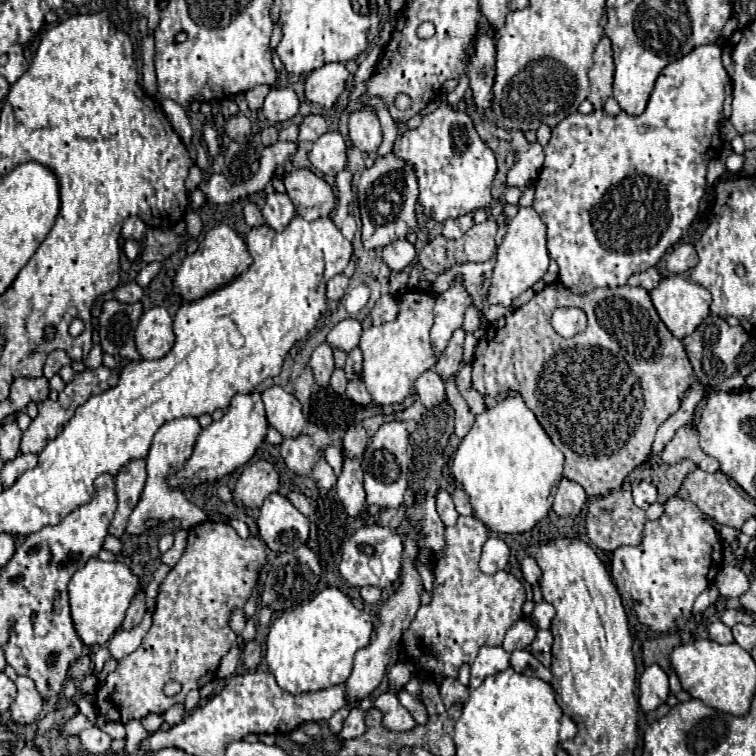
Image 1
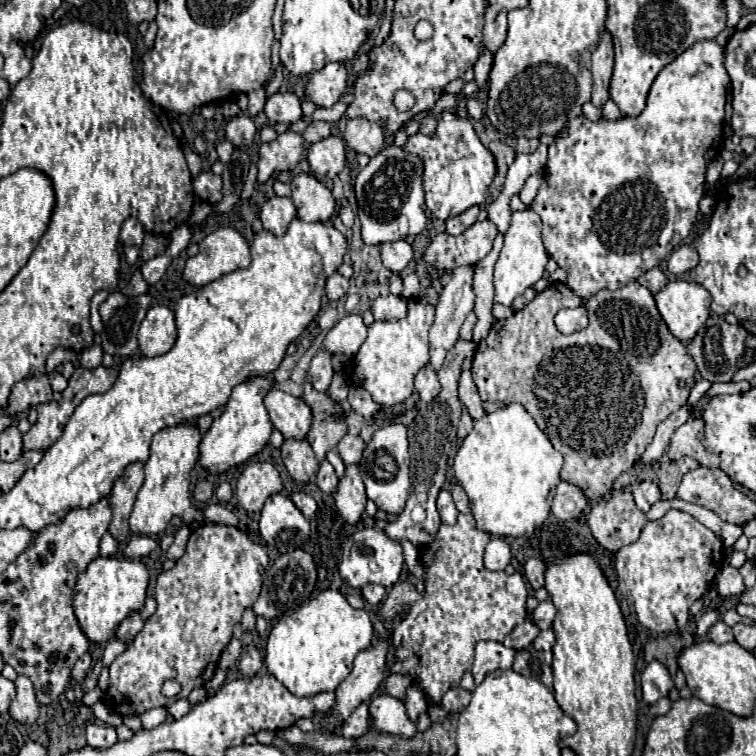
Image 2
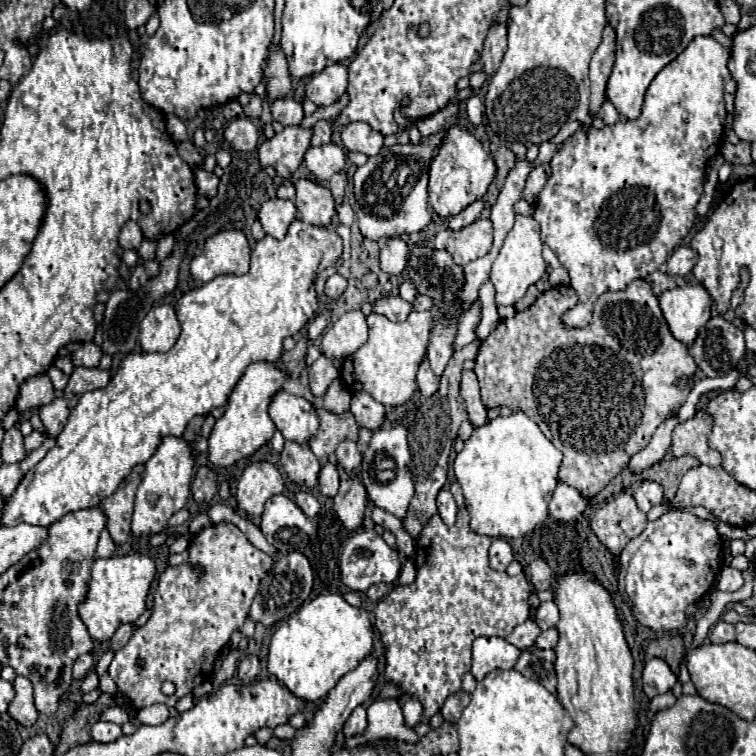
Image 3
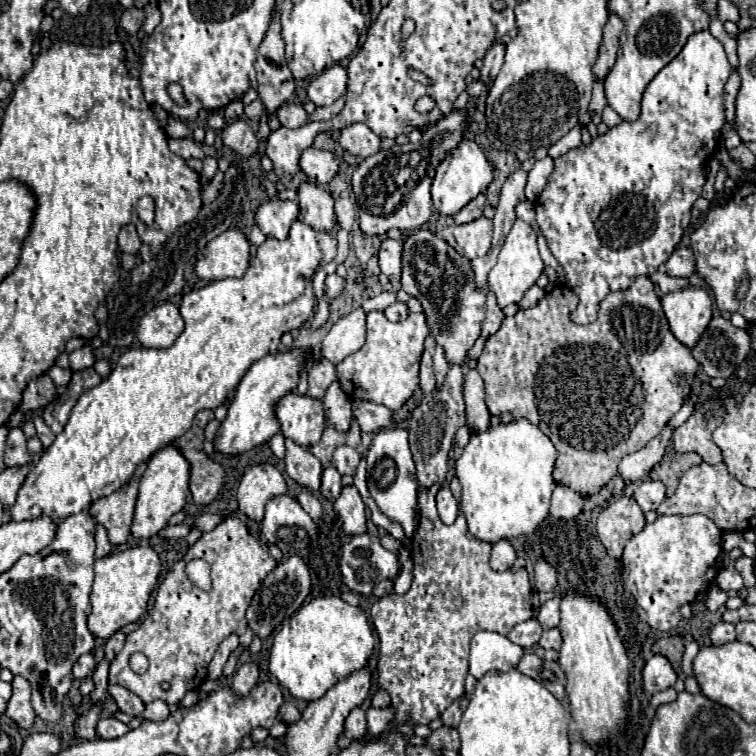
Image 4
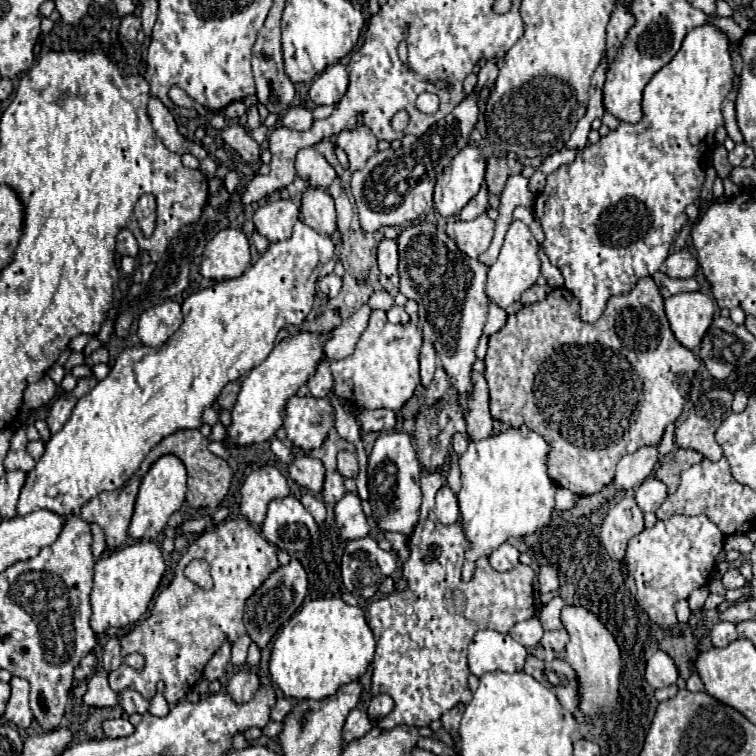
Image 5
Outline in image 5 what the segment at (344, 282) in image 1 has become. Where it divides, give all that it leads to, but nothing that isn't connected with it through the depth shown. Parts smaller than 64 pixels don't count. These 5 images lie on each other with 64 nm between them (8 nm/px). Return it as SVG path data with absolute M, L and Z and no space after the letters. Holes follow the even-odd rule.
M328 274L320 280L320 292L324 292L328 298L334 298L340 292L340 286L342 286L342 280L334 274Z

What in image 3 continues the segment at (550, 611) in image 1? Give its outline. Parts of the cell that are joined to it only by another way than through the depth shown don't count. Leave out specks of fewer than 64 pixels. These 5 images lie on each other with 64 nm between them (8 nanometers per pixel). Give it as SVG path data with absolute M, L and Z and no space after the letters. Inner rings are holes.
M542 602L536 610L536 624L542 628L542 630L548 630L548 628L554 628L558 624L558 606L554 602Z

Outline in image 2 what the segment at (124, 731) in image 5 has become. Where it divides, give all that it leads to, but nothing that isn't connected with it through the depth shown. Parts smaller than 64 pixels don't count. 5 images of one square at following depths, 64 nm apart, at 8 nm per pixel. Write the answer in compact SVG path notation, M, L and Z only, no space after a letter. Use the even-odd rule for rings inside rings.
M90 724L86 728L86 740L88 740L88 746L92 748L110 748L112 744L118 742L116 738L116 728L114 726L96 726L96 724Z

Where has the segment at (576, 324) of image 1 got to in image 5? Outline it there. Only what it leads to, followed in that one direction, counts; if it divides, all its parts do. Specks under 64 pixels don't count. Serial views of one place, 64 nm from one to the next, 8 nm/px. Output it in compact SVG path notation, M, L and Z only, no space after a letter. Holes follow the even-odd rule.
M706 22L698 28L692 28L686 36L684 36L684 42L680 46L680 50L676 52L676 56L666 64L662 66L654 76L652 80L646 84L644 88L644 118L638 122L638 124L624 124L620 122L620 126L616 130L612 130L608 136L600 138L600 142L596 144L590 144L582 150L582 154L570 162L570 164L564 164L560 166L556 172L552 172L546 180L546 188L540 196L546 196L546 202L544 202L544 212L538 214L538 220L542 224L542 230L544 230L544 252L546 256L550 258L550 262L562 272L564 280L566 280L566 288L578 298L580 302L580 318L584 322L596 322L604 308L606 308L606 302L610 296L618 296L618 294L628 294L636 282L642 278L642 276L652 276L654 272L658 272L658 268L662 266L662 262L668 258L670 254L670 248L680 232L680 228L686 224L686 206L692 204L698 196L700 196L700 190L702 190L702 184L704 184L704 168L700 164L700 158L704 152L708 152L712 146L714 146L714 132L718 126L724 124L722 120L722 100L726 98L726 94L730 92L732 88L732 78L734 78L734 70L732 70L732 60L730 60L730 40L728 40L728 34L724 30L720 30L718 26Z

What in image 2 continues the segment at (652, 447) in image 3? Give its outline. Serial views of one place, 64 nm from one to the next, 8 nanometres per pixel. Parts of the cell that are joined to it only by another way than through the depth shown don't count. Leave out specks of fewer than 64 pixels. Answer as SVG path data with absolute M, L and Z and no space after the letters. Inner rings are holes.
M682 406L680 410L676 410L674 414L670 414L656 430L656 436L654 440L650 442L650 446L644 450L644 454L640 456L640 464L650 464L650 462L656 462L666 450L668 450L668 444L670 444L670 436L672 432L682 426L686 420L690 418L690 410L686 406Z

